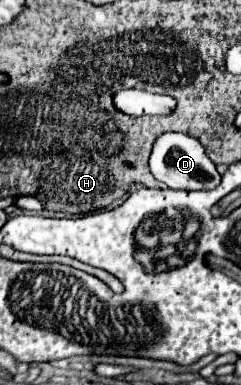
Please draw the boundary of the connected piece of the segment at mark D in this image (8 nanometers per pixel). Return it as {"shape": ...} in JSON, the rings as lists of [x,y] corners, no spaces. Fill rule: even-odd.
{"shape":[[[162,133],[152,147],[150,155],[150,171],[152,175],[166,183],[170,189],[182,189],[182,191],[206,191],[214,189],[220,183],[220,173],[216,171],[216,165],[206,155],[202,143],[196,137],[190,137],[186,133]]]}

